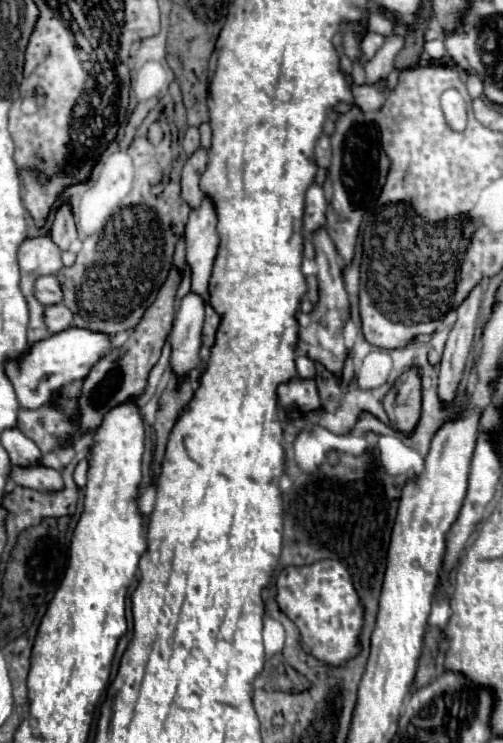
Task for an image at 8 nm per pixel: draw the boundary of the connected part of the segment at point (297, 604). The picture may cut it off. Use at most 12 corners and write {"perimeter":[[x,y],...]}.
{"perimeter":[[338,560],[278,576],[280,610],[318,662],[360,652],[364,608]]}

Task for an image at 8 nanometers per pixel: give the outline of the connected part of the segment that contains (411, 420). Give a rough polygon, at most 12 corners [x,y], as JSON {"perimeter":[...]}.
{"perimeter":[[408,368],[384,396],[396,432],[410,436],[422,414],[418,368]]}

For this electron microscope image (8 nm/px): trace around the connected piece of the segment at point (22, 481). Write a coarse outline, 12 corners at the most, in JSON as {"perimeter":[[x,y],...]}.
{"perimeter":[[46,466],[14,468],[10,480],[38,492],[64,488],[60,472]]}

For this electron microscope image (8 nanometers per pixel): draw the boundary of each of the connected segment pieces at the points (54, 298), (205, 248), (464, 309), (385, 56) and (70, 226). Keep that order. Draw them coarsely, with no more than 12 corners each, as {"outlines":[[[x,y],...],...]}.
{"outlines":[[[56,276],[36,280],[36,296],[44,306],[62,302]],[[210,200],[190,212],[186,264],[190,292],[208,302],[208,280],[218,250]],[[482,286],[456,308],[440,360],[438,398],[454,402],[474,340]],[[402,36],[386,38],[366,62],[366,80],[376,82],[392,72],[404,46]],[[70,206],[56,212],[52,242],[64,252],[76,240]]]}

